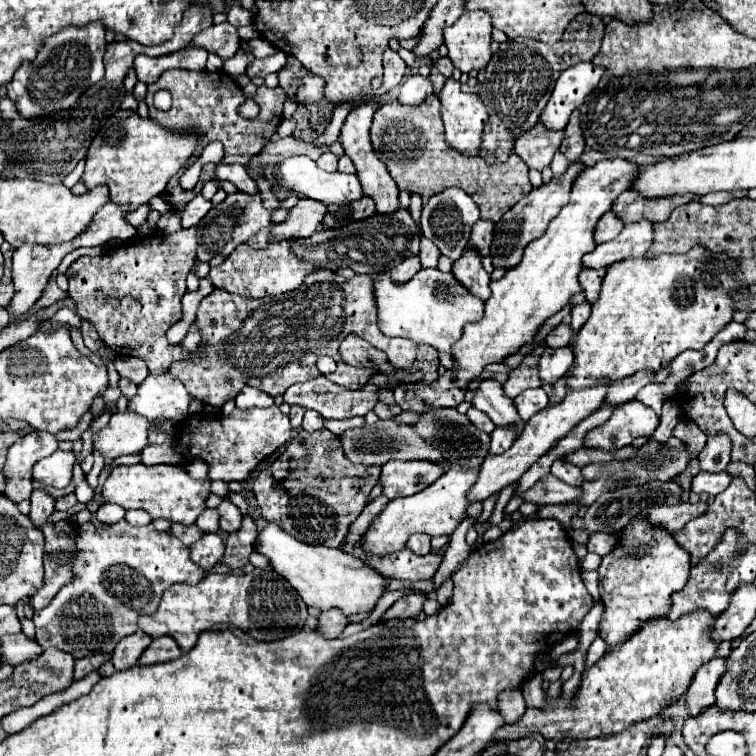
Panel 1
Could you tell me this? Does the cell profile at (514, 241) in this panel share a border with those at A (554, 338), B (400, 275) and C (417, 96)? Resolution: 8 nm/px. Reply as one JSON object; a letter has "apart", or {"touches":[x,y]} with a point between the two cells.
{"A":"apart","B":"apart","C":"apart"}

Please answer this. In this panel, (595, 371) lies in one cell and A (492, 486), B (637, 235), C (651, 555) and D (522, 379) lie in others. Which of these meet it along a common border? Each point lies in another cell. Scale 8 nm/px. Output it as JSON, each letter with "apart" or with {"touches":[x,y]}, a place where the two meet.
{"A":{"touches":[592,384]},"B":{"touches":[625,258]},"C":"apart","D":"apart"}

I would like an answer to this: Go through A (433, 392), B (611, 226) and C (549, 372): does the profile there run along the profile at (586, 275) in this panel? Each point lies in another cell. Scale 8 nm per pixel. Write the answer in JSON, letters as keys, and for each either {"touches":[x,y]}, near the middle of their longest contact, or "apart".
{"A":{"touches":[578,279]},"B":"apart","C":"apart"}

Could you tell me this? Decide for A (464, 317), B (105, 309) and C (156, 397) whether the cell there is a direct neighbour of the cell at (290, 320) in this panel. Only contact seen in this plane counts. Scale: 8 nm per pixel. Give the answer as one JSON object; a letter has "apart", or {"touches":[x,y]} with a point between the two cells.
{"A":{"touches":[377,317]},"B":{"touches":[183,359]},"C":{"touches":[182,383]}}

